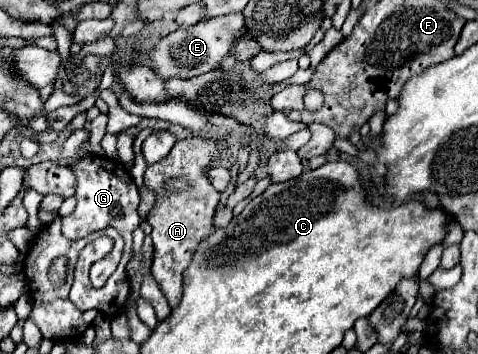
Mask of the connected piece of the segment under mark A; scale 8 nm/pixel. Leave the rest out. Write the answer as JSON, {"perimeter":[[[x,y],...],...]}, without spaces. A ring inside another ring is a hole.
{"perimeter":[[[189,137],[177,141],[171,153],[153,165],[147,165],[143,176],[145,187],[155,193],[155,205],[147,215],[147,223],[153,227],[153,245],[155,259],[151,265],[151,275],[155,277],[159,289],[167,297],[171,307],[177,307],[181,301],[181,277],[185,267],[191,263],[191,257],[197,249],[197,243],[213,231],[213,213],[219,203],[219,191],[211,187],[207,171],[215,165],[219,157],[219,139]],[[181,177],[189,183],[185,191],[169,191],[167,181]]]}

